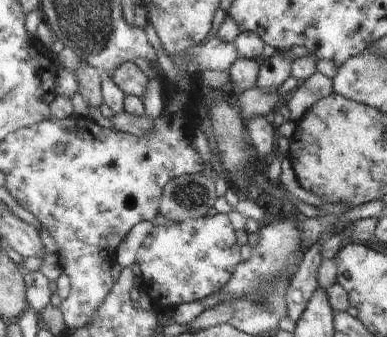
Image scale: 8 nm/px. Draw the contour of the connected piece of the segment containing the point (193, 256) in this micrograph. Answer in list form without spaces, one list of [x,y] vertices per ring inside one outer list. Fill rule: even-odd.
[[[227,214],[205,215],[202,218],[169,222],[163,226],[153,227],[149,232],[147,242],[143,244],[142,250],[136,256],[136,262],[139,263],[142,273],[144,289],[150,297],[155,311],[159,313],[167,310],[173,311],[181,303],[199,301],[207,295],[220,292],[233,275],[235,266],[242,261],[240,246],[235,239],[235,230],[233,230]]]

